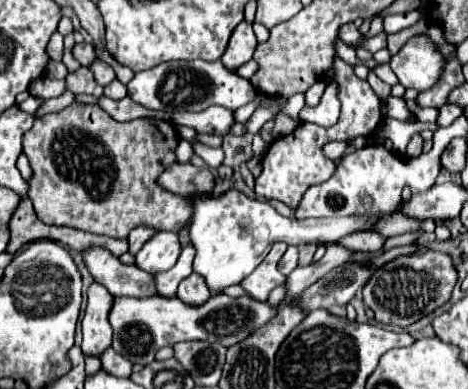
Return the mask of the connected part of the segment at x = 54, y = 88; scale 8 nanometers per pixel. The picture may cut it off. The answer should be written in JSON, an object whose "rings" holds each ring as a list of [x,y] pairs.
{"rings":[[[41,76],[37,78],[35,82],[31,82],[29,86],[29,92],[33,96],[39,96],[39,98],[53,98],[53,96],[59,96],[67,90],[67,82],[65,80],[53,80],[49,76]]]}

